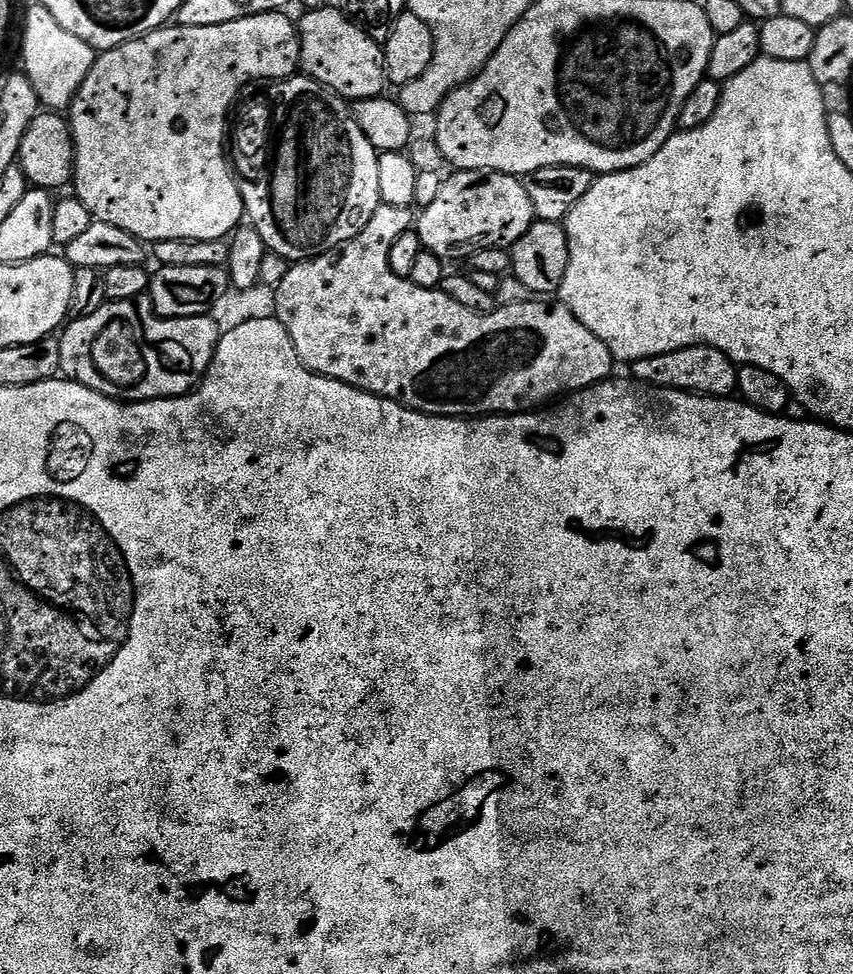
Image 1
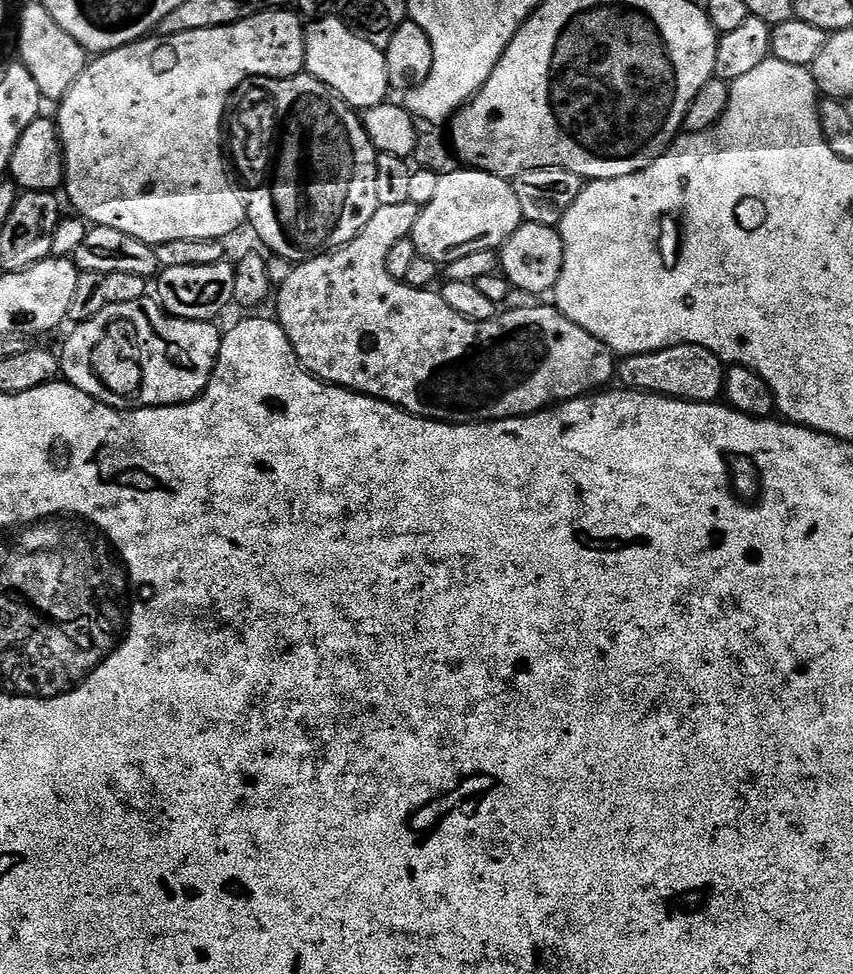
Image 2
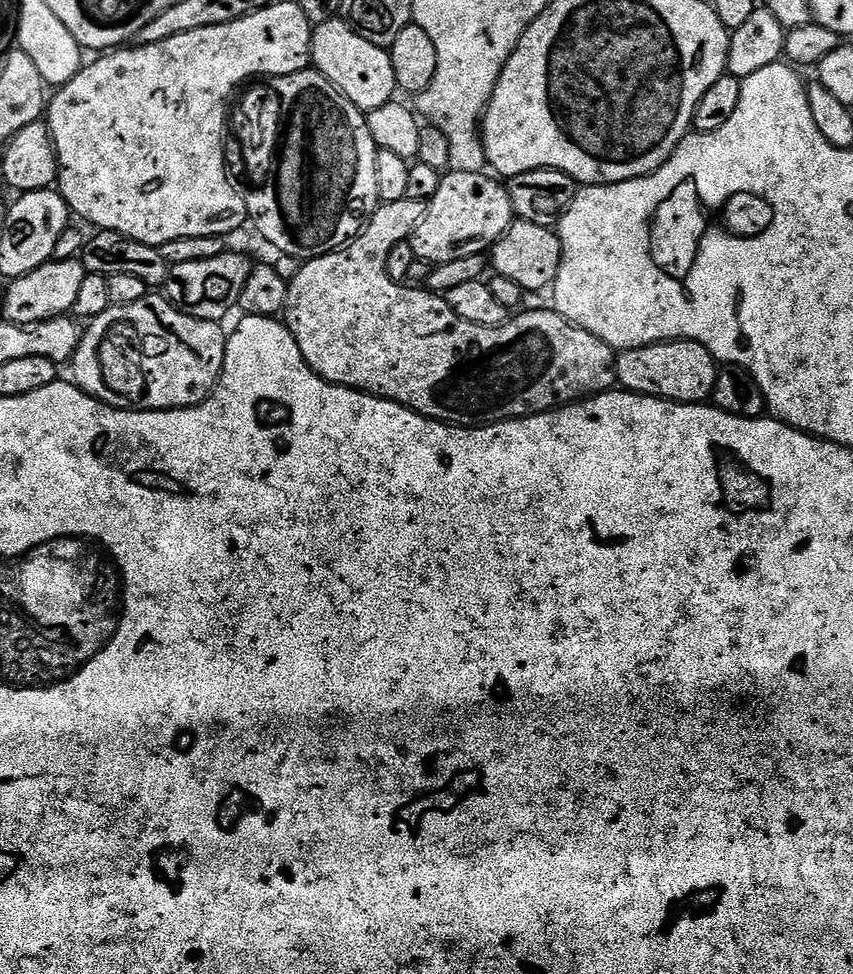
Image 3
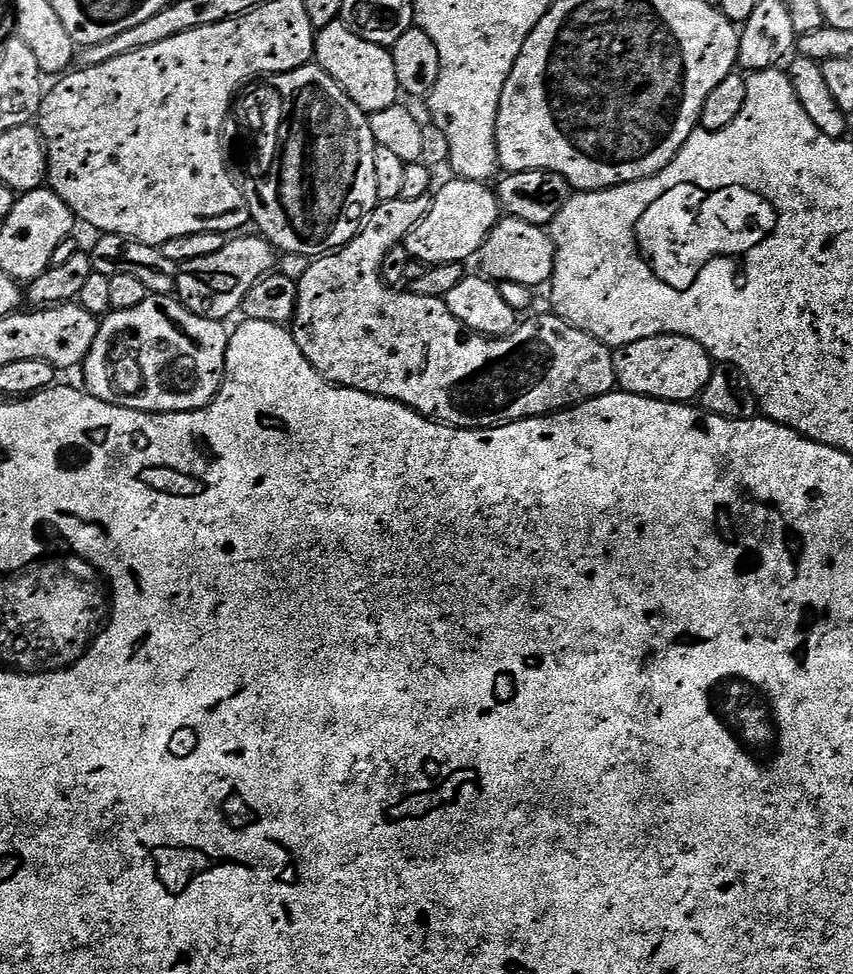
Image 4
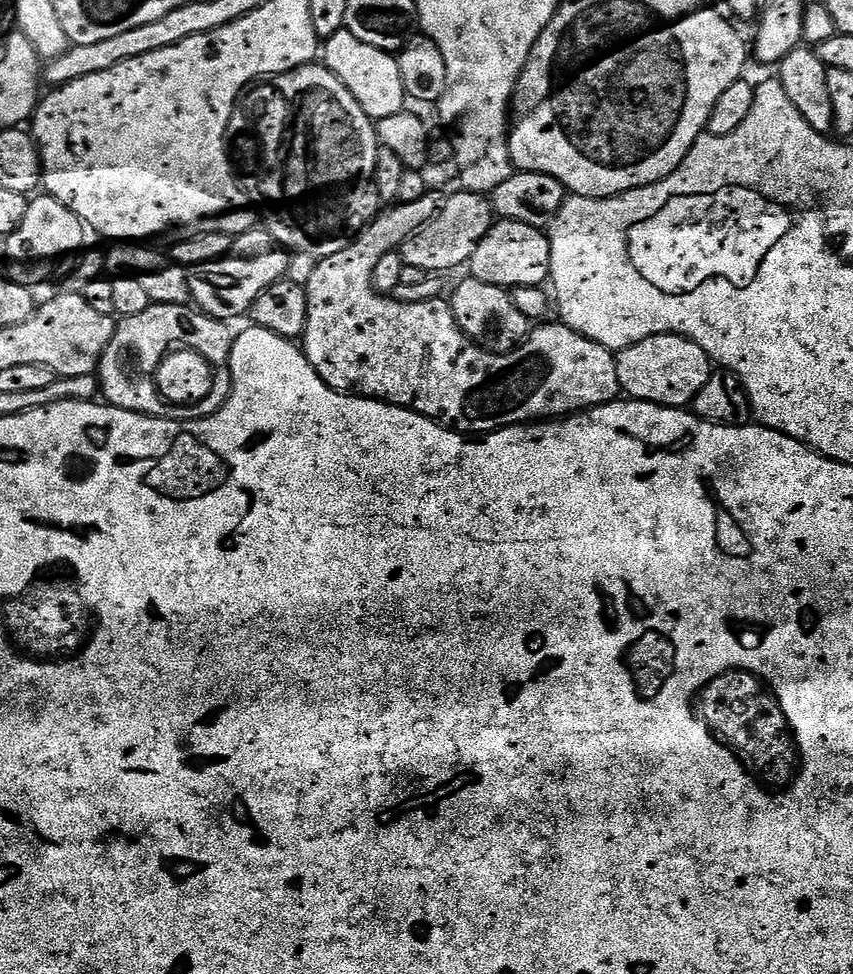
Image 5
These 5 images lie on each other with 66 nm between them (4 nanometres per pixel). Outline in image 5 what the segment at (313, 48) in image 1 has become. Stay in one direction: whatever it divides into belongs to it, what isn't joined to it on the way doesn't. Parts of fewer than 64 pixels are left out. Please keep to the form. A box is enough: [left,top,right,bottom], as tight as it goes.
[322,30,406,122]

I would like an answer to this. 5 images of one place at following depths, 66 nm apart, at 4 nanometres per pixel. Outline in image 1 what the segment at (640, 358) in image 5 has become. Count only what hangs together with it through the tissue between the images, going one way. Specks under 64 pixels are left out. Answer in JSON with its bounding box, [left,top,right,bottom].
[631,344,737,398]

